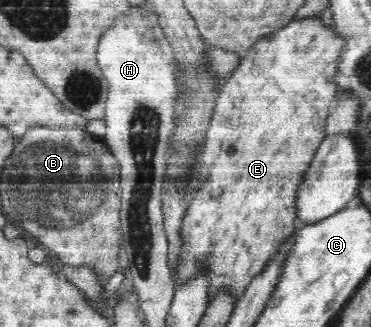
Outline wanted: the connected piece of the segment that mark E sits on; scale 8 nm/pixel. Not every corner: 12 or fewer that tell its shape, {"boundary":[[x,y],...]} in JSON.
{"boundary":[[292,19],[227,75],[171,266],[237,299],[295,233],[345,40]]}

